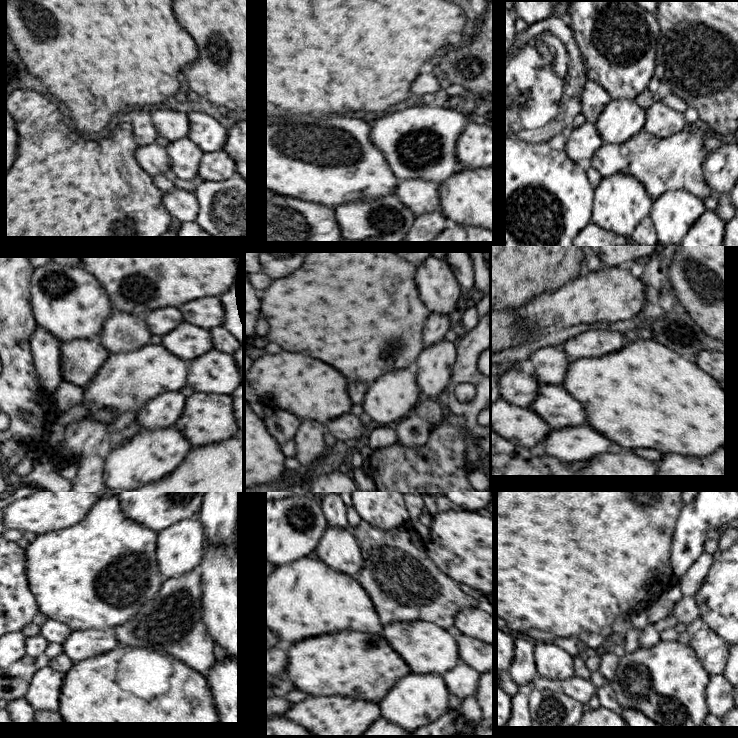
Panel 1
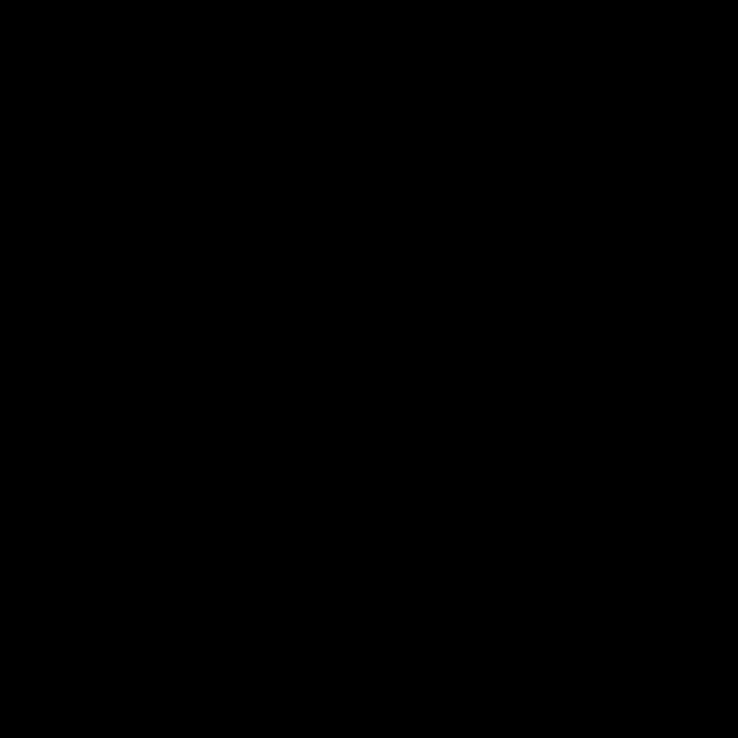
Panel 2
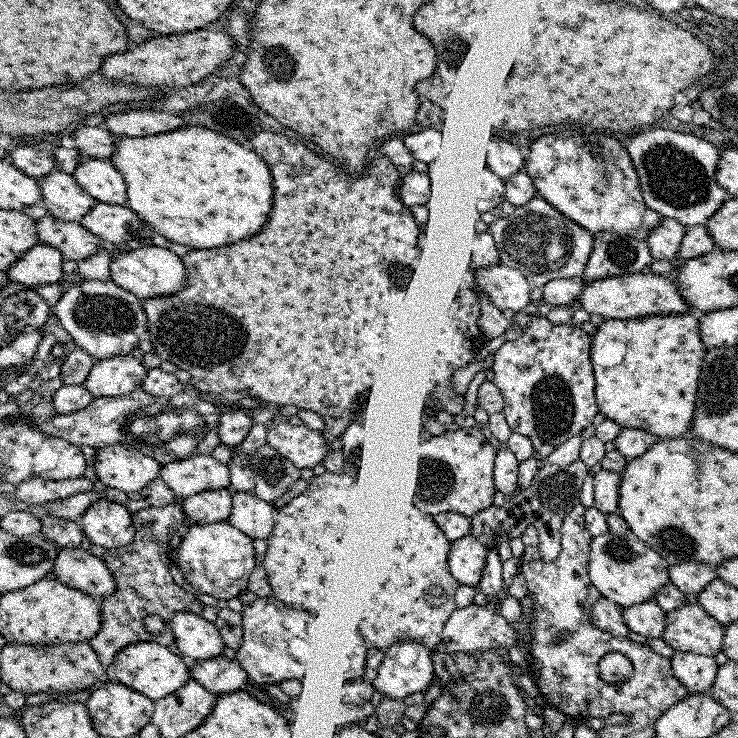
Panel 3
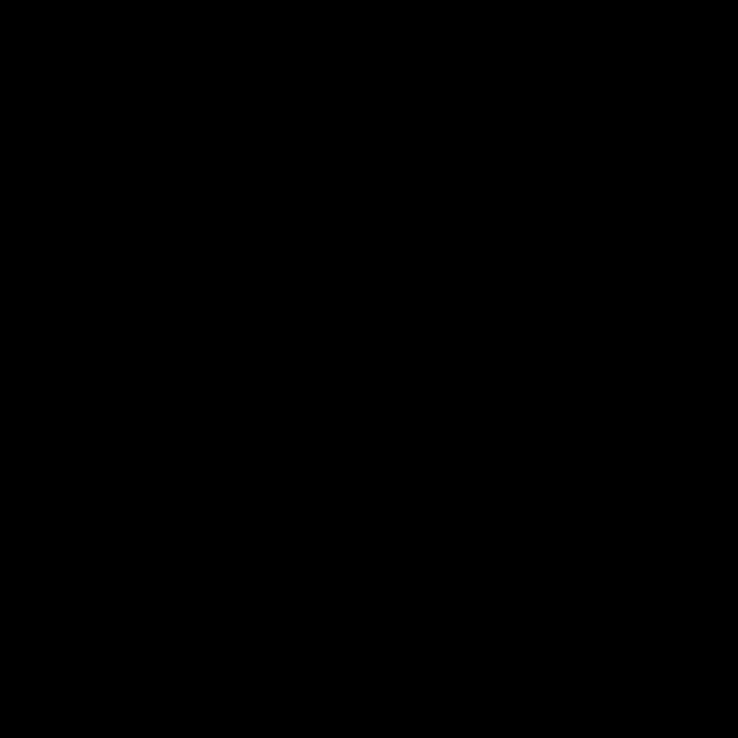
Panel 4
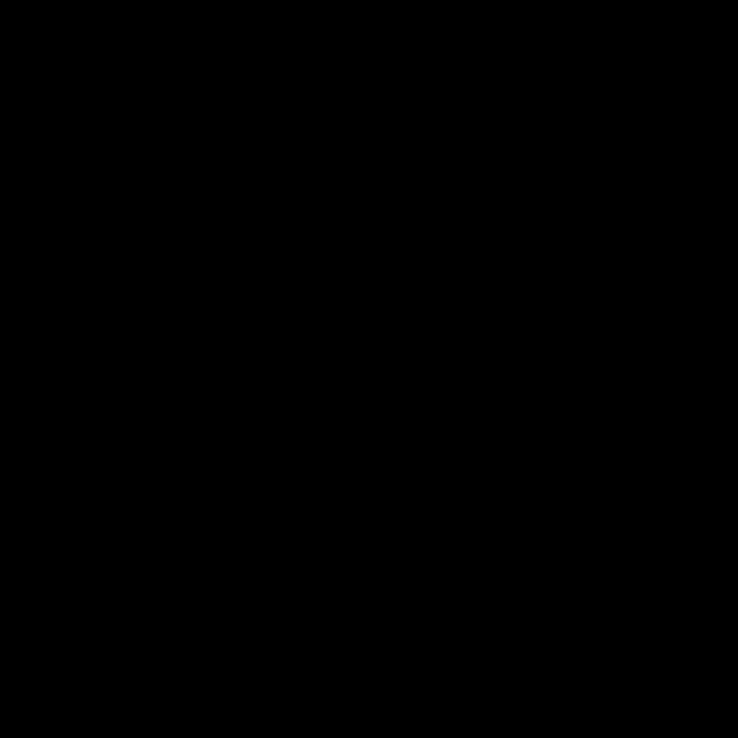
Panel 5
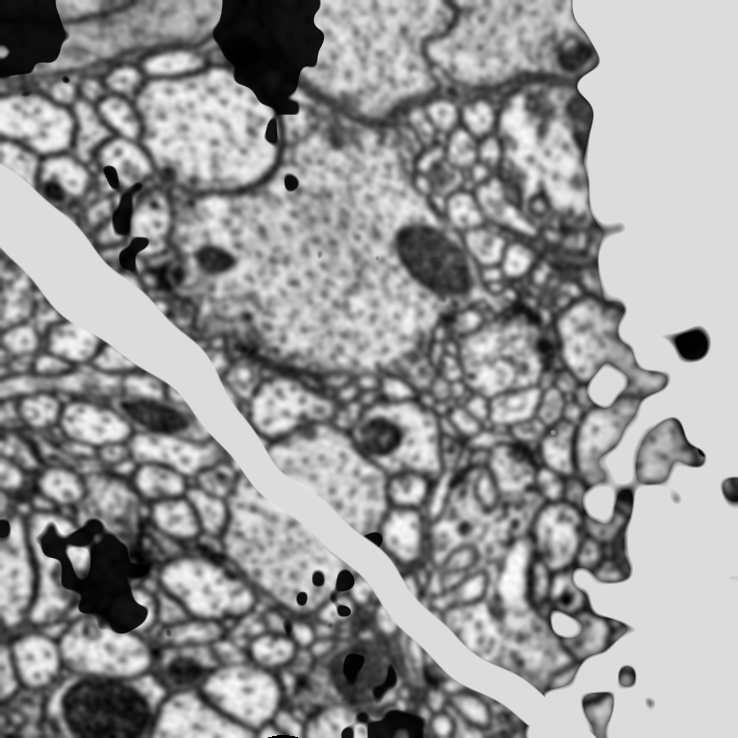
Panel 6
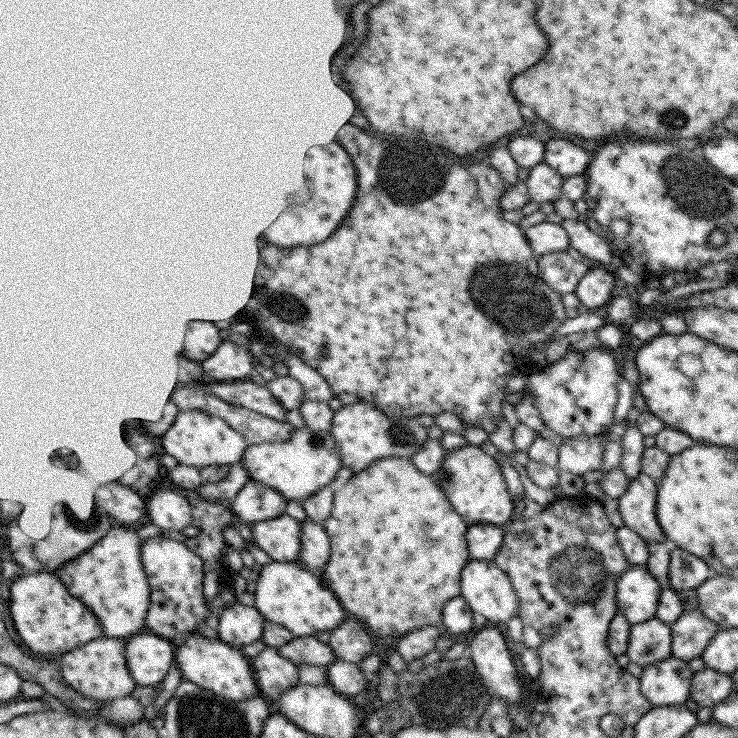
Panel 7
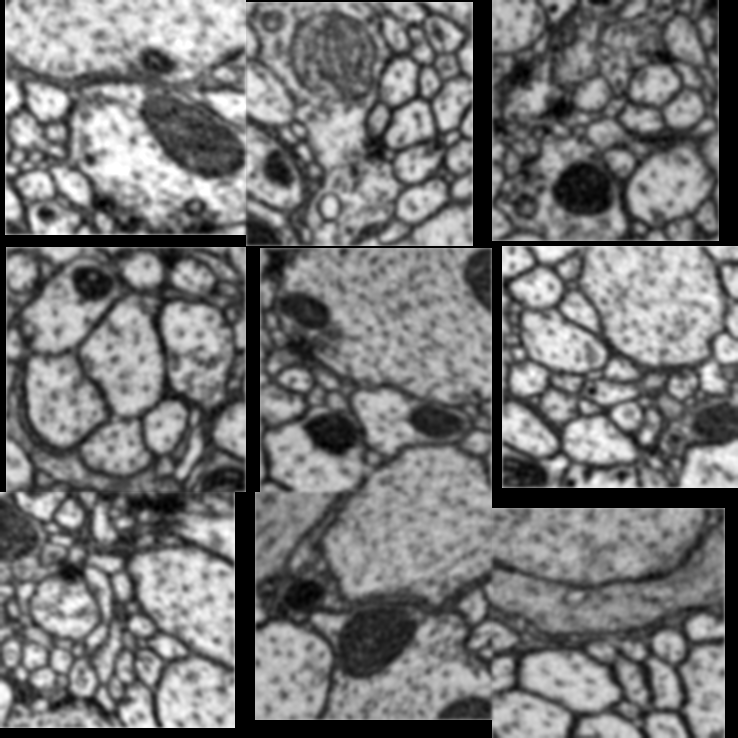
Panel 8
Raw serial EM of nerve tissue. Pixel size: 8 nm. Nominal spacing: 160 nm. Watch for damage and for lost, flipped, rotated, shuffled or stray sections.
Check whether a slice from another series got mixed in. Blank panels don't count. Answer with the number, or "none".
none

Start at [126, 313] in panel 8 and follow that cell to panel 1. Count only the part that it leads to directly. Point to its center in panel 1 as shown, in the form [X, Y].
[310, 599]

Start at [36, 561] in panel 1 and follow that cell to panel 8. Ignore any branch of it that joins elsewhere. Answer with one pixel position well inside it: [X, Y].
[187, 594]

